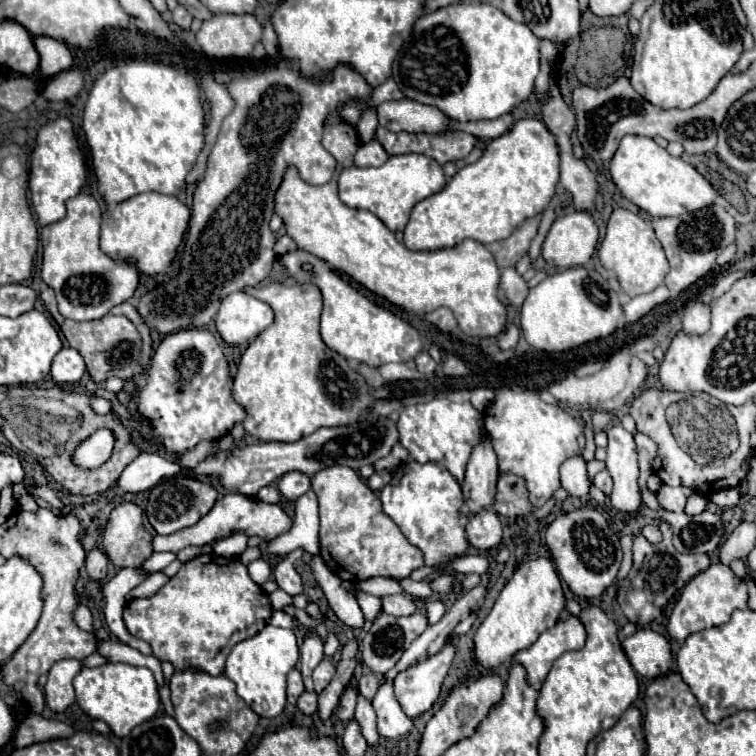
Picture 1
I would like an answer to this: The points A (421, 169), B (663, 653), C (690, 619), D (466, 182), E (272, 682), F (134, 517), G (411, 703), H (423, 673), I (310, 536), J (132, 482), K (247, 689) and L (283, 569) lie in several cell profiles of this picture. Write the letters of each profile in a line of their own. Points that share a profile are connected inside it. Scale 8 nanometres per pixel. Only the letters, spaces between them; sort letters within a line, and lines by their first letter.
A
B
C
D
E K
F
G H
I
J
L

